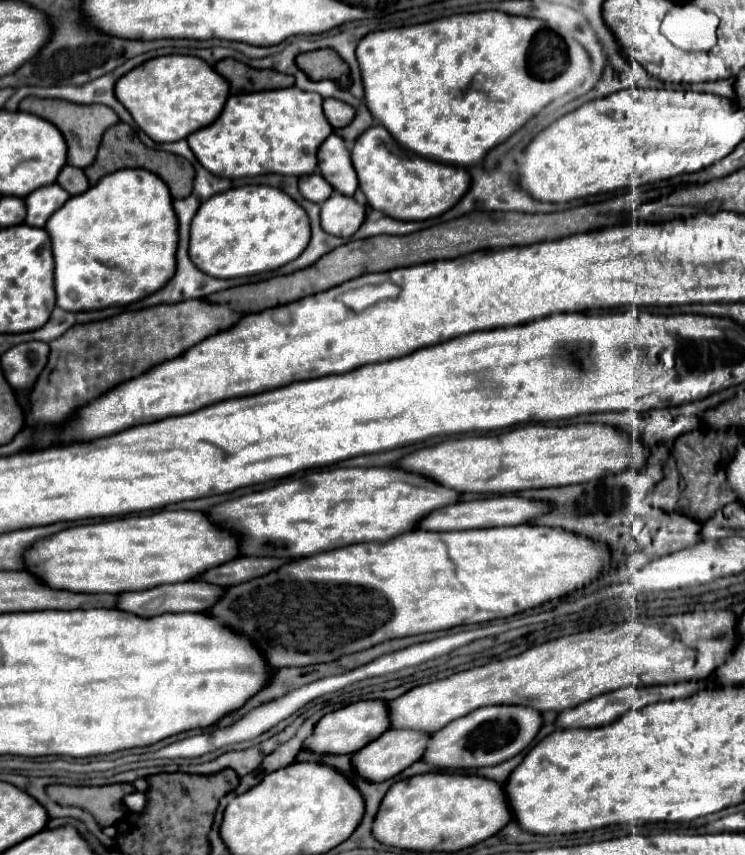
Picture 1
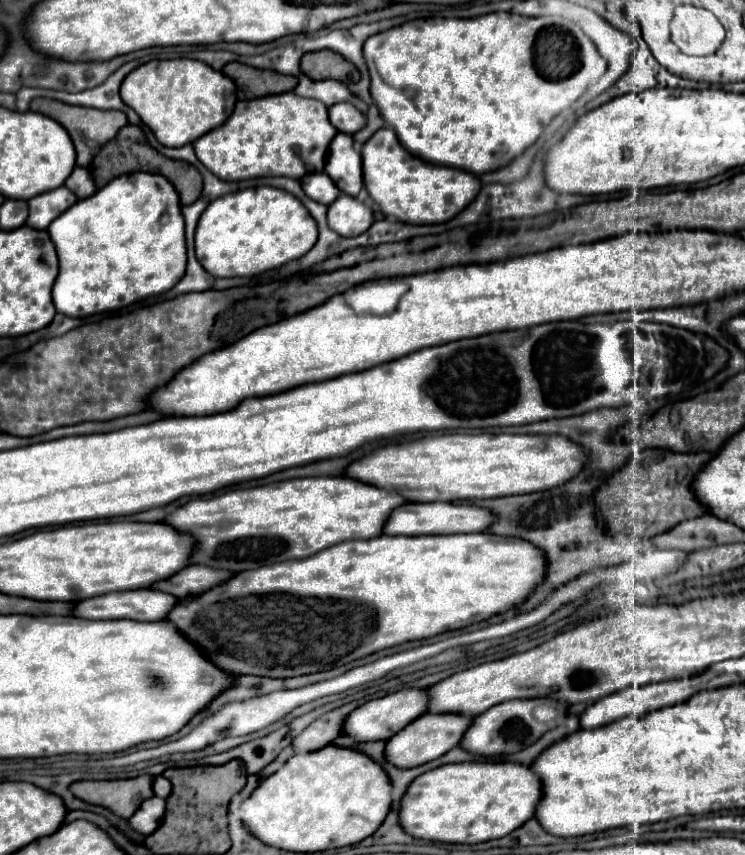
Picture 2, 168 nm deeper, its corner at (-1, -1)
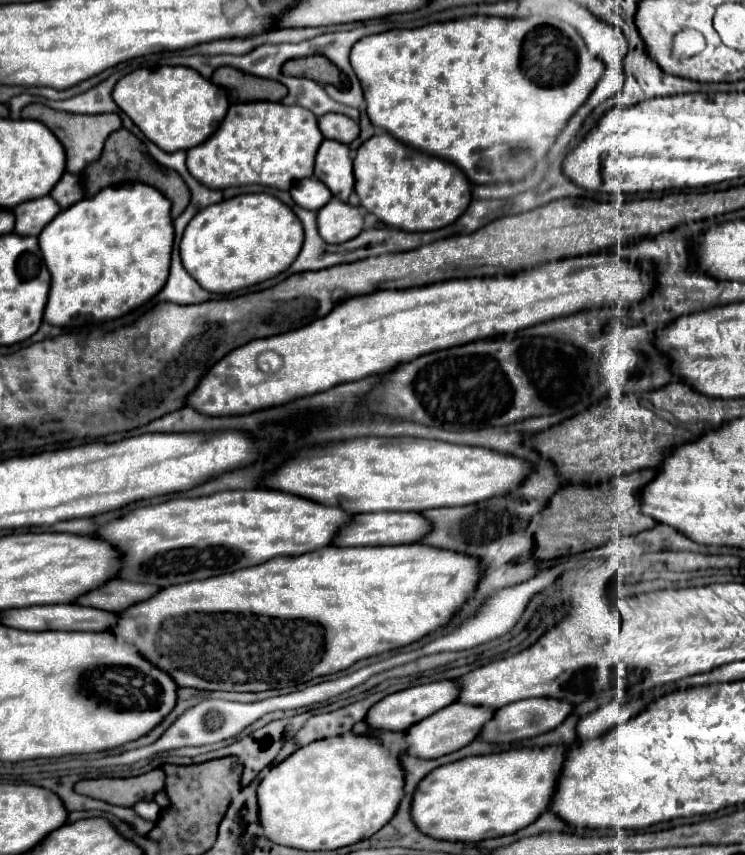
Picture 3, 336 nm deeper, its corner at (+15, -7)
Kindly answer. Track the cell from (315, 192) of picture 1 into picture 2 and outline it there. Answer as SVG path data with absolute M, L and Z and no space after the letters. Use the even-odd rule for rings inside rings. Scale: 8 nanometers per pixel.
M326 172L304 176L302 188L308 198L312 198L320 204L326 204L326 206L332 204L332 200L336 200L340 196L340 188L336 188L334 180Z

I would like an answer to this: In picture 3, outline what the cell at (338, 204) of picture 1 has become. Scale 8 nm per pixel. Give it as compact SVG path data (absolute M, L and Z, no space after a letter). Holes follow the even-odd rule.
M332 198L316 214L318 232L328 244L342 244L352 240L364 230L362 212L338 198Z

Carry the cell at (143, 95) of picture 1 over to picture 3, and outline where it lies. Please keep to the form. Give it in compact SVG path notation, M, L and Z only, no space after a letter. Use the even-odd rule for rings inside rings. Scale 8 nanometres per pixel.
M162 66L158 70L138 68L122 76L112 92L116 106L154 142L160 150L190 150L204 142L222 122L228 110L226 90L186 66Z

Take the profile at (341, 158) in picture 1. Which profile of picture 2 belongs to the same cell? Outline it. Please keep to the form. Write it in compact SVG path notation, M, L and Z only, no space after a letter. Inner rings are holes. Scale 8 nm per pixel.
M338 132L330 142L328 160L326 160L326 174L332 176L336 186L348 194L358 196L362 182L362 156L354 150L354 138L350 134Z

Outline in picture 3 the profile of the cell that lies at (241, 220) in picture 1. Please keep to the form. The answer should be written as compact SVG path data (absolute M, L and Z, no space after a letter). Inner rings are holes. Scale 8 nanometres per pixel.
M268 192L240 194L200 210L180 242L184 268L208 292L236 292L284 272L300 254L304 240L296 214Z

